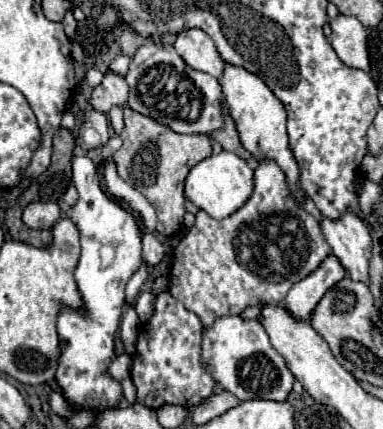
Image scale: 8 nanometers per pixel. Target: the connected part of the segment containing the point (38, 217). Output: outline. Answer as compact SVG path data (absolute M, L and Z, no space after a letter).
M31 202L23 210L23 222L33 230L51 230L57 220L57 202Z

